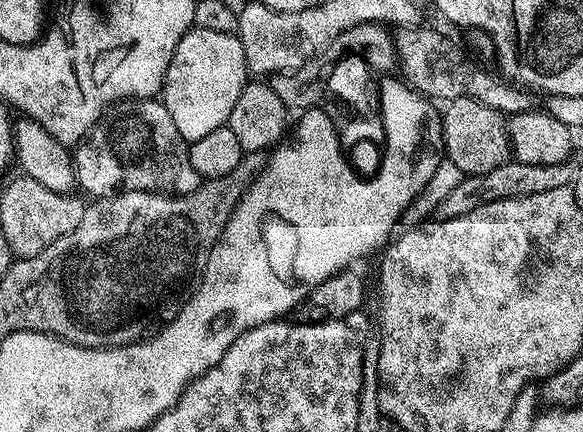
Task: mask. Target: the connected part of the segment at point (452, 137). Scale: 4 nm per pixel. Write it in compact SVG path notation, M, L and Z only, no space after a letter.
M455 98L444 105L441 133L445 143L444 155L453 160L465 176L483 177L495 170L495 166L503 166L510 159L506 117L471 98Z

